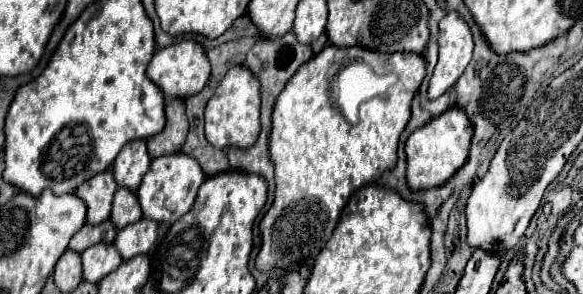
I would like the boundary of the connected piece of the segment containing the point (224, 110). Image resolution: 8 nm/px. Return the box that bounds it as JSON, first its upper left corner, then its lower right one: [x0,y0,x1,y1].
[205,65,259,149]

